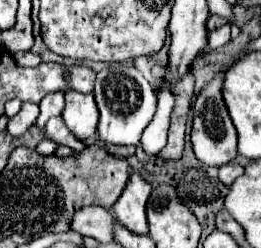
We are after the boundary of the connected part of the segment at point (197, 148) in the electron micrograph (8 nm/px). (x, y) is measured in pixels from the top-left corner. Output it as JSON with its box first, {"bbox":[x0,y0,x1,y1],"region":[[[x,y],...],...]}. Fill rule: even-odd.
{"bbox":[191,73,237,167],"region":[[[217,73],[215,79],[199,93],[193,105],[193,129],[191,129],[191,143],[197,159],[207,167],[221,167],[223,163],[231,163],[237,159],[237,131],[229,119],[225,101],[221,97],[223,87],[223,73]]]}

